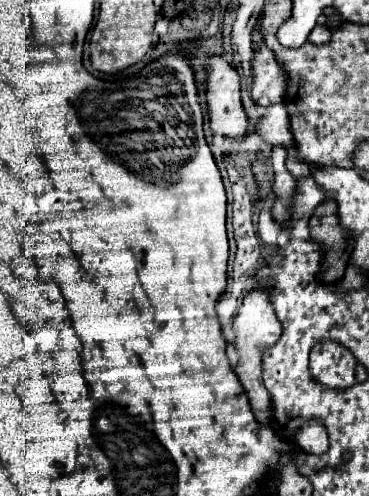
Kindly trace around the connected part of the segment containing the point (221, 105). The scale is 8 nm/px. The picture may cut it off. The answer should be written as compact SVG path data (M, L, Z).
M210 57L206 63L206 105L212 131L236 141L242 141L246 137L248 115L240 101L240 75L224 57Z

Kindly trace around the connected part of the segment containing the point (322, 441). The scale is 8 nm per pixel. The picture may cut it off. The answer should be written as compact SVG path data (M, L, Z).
M306 421L296 435L296 443L306 453L322 455L328 451L328 433L324 431L324 425L320 421Z

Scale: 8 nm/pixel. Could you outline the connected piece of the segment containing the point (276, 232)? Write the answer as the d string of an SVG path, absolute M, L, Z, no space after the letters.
M268 195L264 201L262 201L262 213L260 213L260 221L258 221L258 237L262 239L264 245L268 247L274 247L278 245L278 237L282 233L290 233L292 227L280 227L274 219L272 219L272 213L270 213L270 207L274 203L274 195Z

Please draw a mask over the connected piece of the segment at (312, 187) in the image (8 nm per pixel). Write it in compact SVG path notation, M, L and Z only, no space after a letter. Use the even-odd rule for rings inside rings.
M312 177L300 179L298 183L300 183L300 185L298 185L298 191L296 191L296 195L294 195L292 209L290 209L290 213L292 213L292 223L290 223L290 225L294 225L294 223L296 223L298 219L302 219L304 215L312 213L312 211L316 209L316 205L326 199L322 187L316 185L316 181L314 181Z

